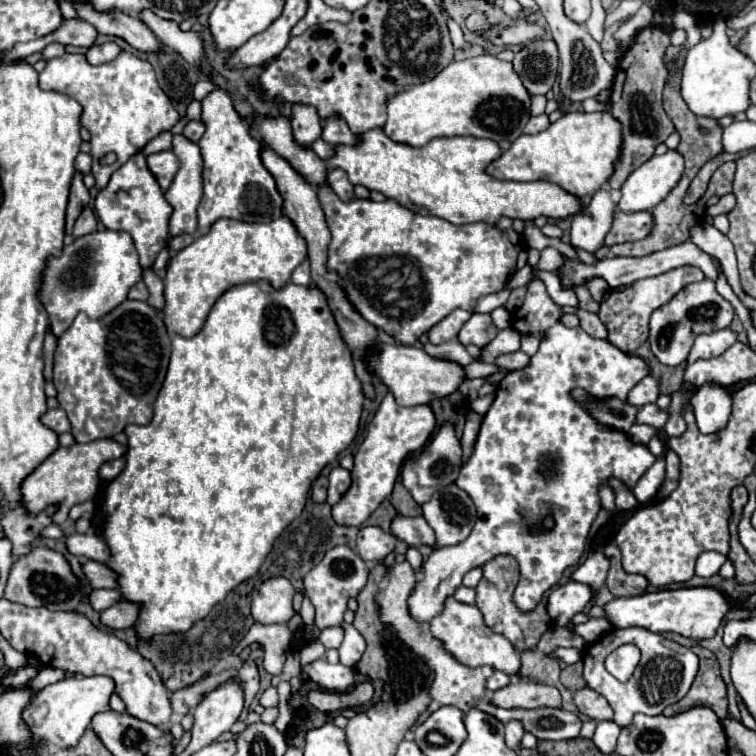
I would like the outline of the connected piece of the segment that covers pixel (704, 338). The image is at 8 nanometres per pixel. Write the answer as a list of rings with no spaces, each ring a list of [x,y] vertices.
[[[730,327],[712,331],[712,333],[698,335],[696,341],[694,341],[694,345],[692,345],[692,351],[690,351],[686,363],[694,363],[696,359],[718,357],[718,355],[722,355],[728,347],[732,347],[732,345],[736,343],[736,339],[738,339],[738,335],[736,335],[736,331],[732,331]]]

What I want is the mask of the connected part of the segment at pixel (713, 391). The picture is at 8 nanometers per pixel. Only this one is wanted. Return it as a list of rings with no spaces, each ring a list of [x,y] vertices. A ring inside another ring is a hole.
[[[712,383],[712,385],[704,385],[696,391],[696,395],[692,395],[690,399],[694,417],[696,417],[696,425],[704,435],[710,433],[718,433],[726,427],[730,411],[732,411],[732,399],[726,393],[724,387]]]

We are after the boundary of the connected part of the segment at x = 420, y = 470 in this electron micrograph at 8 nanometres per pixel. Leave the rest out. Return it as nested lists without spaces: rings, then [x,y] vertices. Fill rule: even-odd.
[[[444,423],[434,433],[430,443],[420,453],[410,457],[410,461],[402,469],[402,483],[410,491],[410,495],[416,499],[418,505],[432,499],[432,495],[436,491],[440,491],[440,487],[446,487],[446,485],[456,481],[456,475],[460,471],[460,457],[462,457],[462,445],[460,445],[460,439],[454,433],[452,423]]]

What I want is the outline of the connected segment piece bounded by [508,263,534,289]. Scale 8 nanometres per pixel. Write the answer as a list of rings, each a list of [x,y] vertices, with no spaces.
[[[526,263],[522,269],[516,269],[516,271],[512,273],[512,285],[508,285],[508,289],[516,289],[516,287],[526,285],[532,275],[534,275],[534,267],[530,267],[530,265]]]

